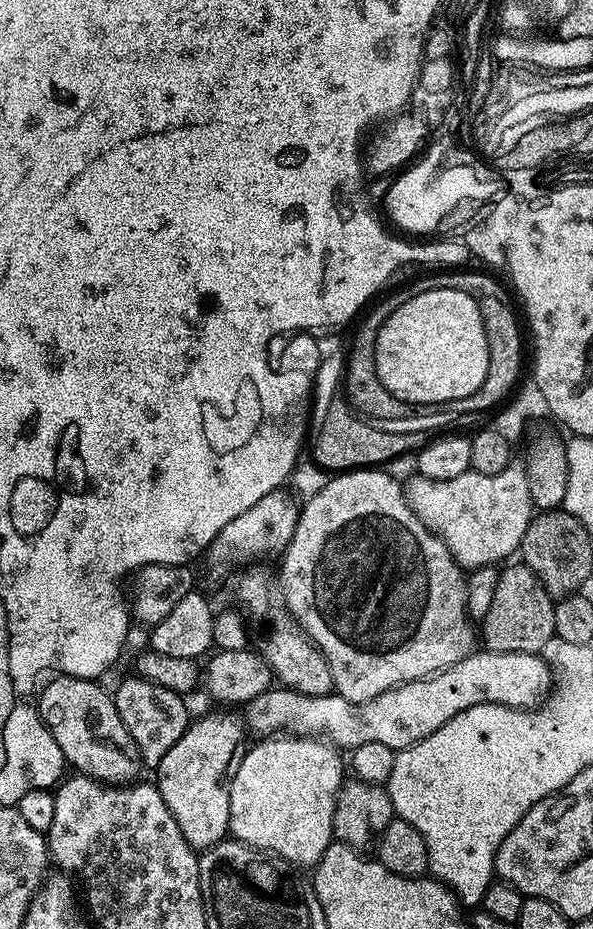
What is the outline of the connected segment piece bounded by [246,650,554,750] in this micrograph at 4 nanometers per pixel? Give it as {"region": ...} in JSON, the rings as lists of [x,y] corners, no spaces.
{"region":[[[480,650],[426,680],[403,684],[401,688],[384,692],[378,698],[362,704],[352,704],[335,694],[307,696],[276,686],[250,701],[246,720],[260,734],[295,730],[300,734],[325,734],[346,750],[356,749],[366,742],[380,742],[399,750],[414,746],[422,738],[434,734],[434,730],[470,706],[501,704],[507,708],[536,710],[552,688],[552,676],[554,680],[553,669],[543,655]]]}

